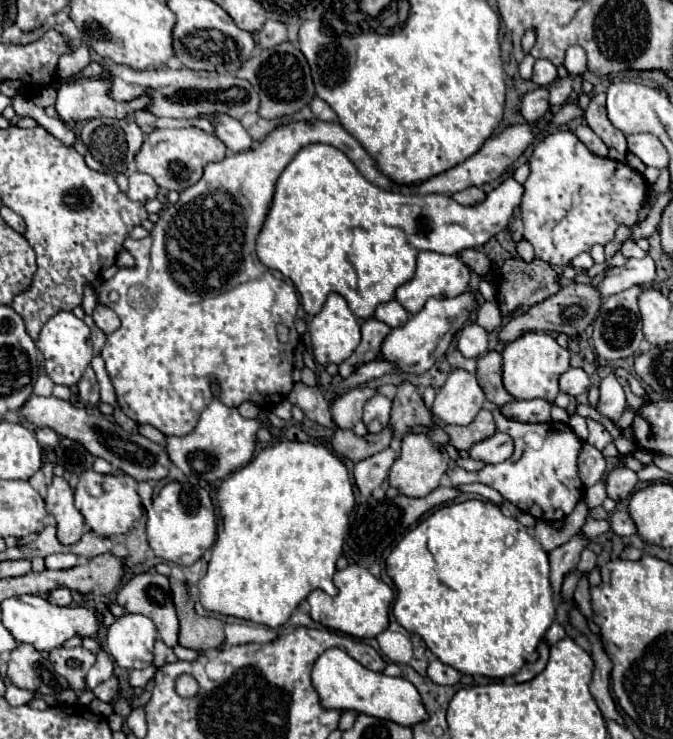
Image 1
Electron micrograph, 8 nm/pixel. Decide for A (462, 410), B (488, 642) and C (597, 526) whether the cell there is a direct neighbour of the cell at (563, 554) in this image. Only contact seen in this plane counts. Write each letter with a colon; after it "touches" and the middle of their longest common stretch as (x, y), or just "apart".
A: apart
B: touches (549, 578)
C: touches (584, 537)

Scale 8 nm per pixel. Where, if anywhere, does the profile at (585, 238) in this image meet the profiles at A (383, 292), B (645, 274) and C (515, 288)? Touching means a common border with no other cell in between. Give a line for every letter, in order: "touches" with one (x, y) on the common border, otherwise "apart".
A: touches (521, 198)
B: apart
C: touches (544, 261)

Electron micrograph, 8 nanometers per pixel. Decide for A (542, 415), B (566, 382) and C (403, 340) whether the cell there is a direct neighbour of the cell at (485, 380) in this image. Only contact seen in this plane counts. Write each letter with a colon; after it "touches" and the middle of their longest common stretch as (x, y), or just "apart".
A: touches (508, 403)
B: apart
C: apart

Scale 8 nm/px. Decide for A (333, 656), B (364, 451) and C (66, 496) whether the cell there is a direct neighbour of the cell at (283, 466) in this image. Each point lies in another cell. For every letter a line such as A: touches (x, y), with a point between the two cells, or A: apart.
A: apart
B: touches (335, 452)
C: apart

